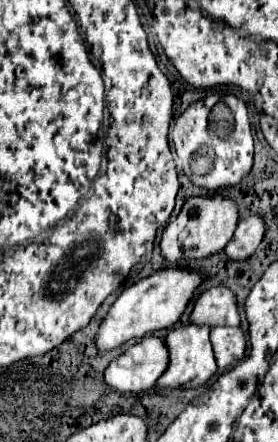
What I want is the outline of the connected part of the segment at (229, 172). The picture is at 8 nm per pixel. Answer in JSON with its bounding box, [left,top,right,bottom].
[170,94,254,194]

